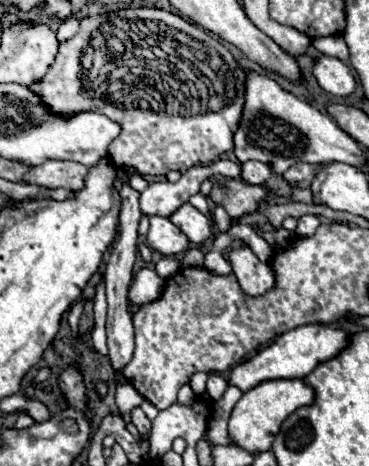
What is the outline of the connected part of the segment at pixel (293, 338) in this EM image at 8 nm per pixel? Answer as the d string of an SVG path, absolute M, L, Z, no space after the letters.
M306 324L298 326L290 332L280 334L270 346L260 350L254 358L236 364L230 372L228 384L240 388L242 392L252 390L256 384L266 380L278 380L278 378L304 378L308 376L320 362L326 362L334 358L342 348L348 346L348 334L338 328L330 328L324 324Z

